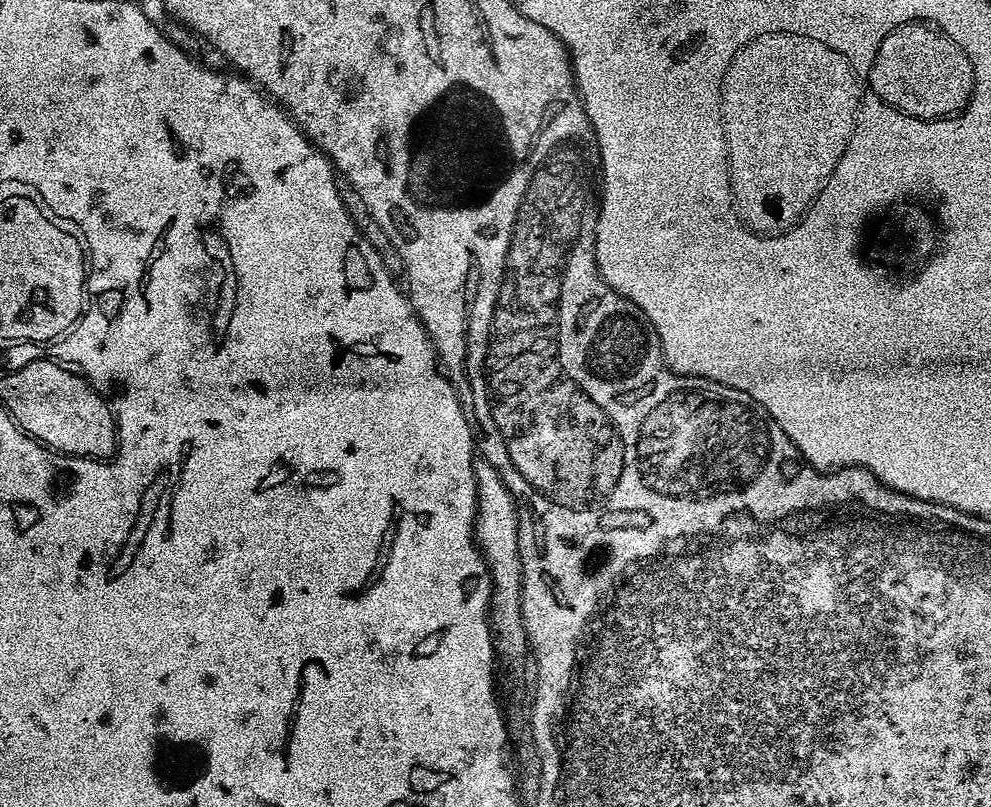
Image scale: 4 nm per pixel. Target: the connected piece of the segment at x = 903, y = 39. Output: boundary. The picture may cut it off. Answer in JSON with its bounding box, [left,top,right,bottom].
[874,28,970,116]

